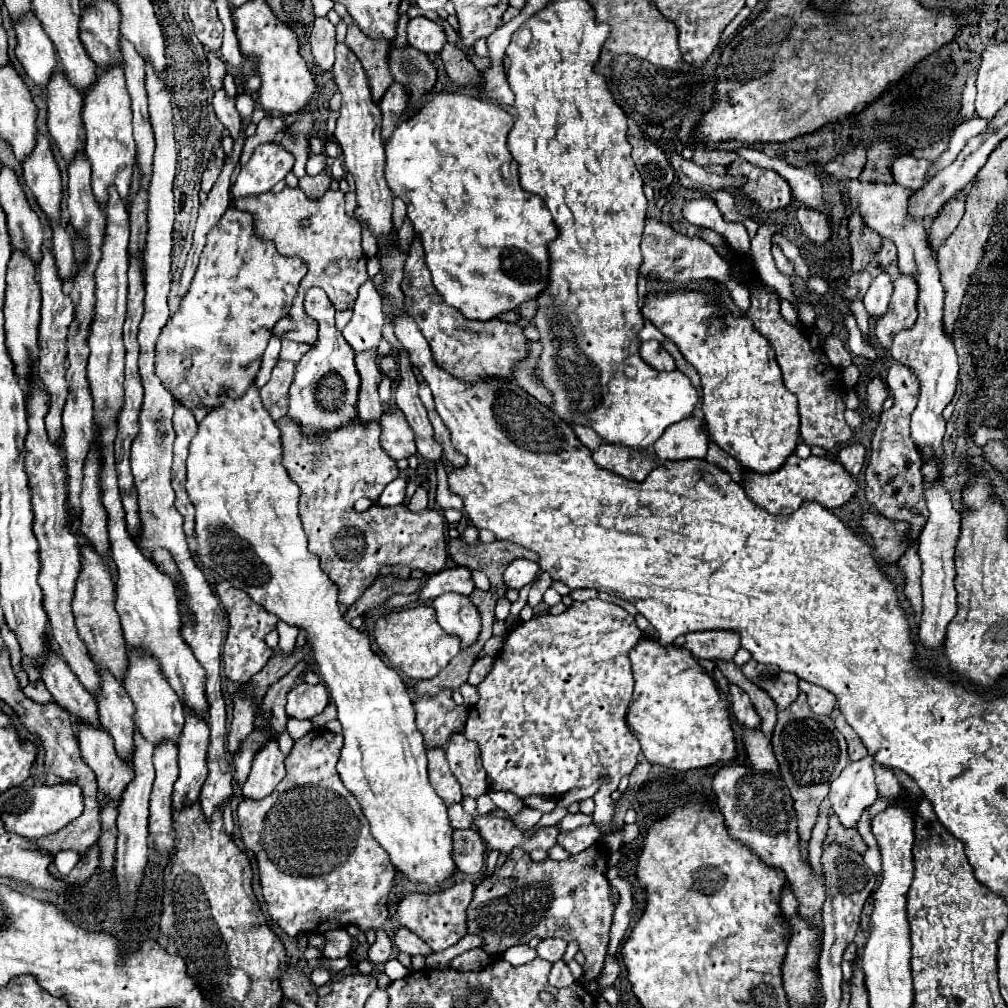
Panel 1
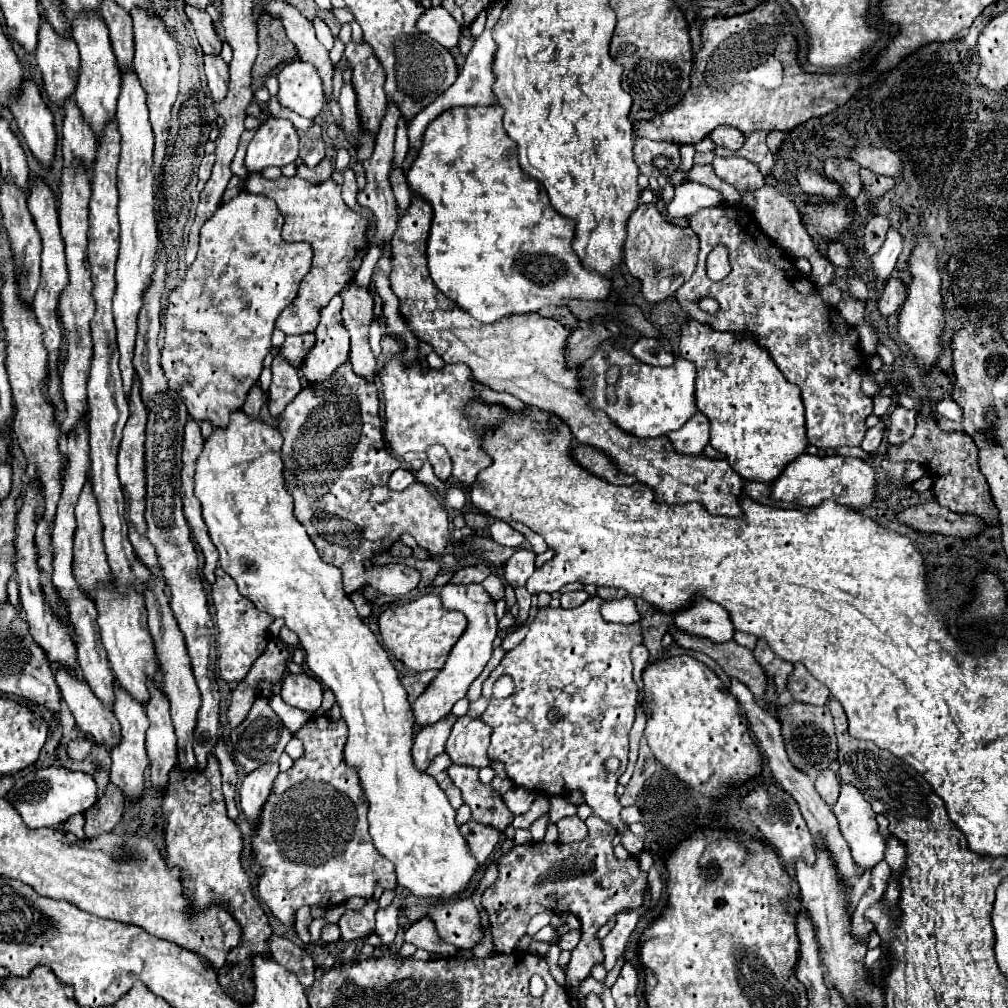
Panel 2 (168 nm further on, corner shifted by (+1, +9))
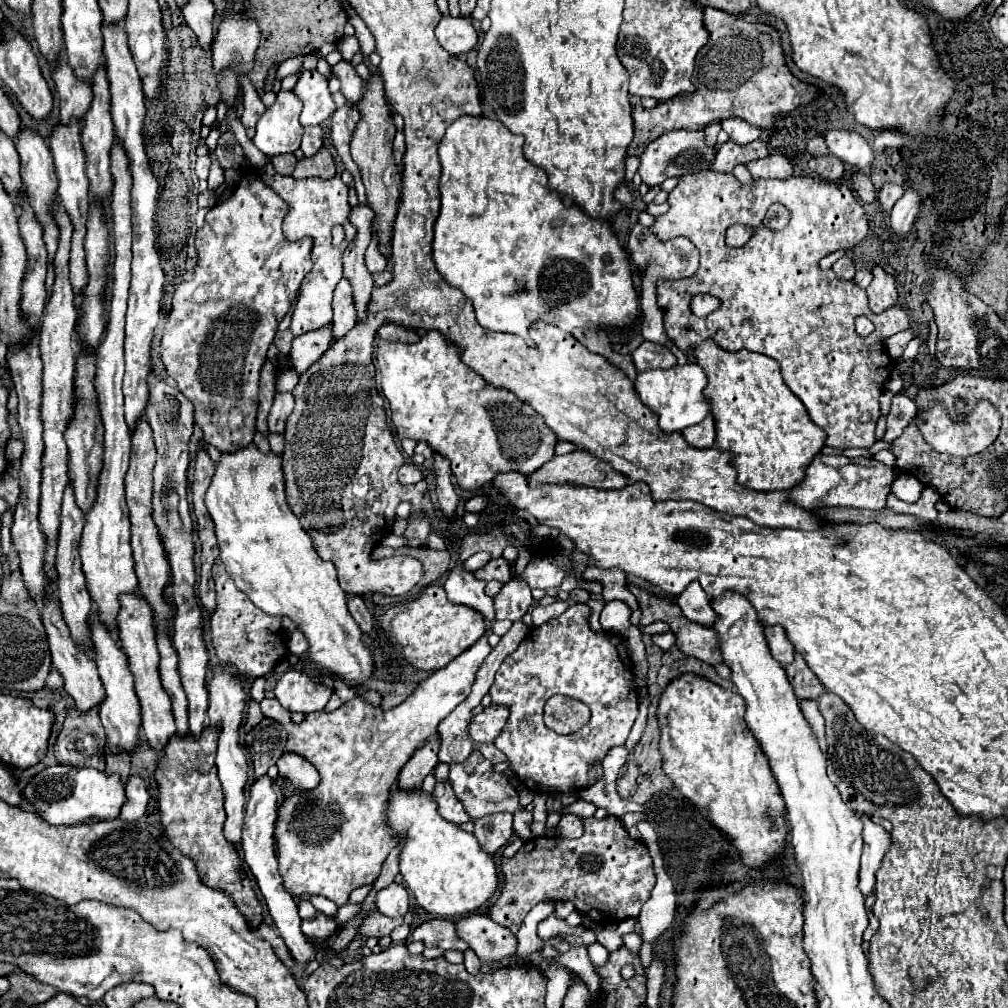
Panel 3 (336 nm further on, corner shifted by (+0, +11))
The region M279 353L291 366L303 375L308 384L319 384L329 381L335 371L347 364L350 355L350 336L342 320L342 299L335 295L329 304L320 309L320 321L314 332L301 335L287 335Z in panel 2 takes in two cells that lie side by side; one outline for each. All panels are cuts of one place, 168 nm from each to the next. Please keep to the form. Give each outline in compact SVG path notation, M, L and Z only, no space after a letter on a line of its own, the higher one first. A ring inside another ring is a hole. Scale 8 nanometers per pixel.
M335 295L326 307L320 309L320 321L314 331L314 335L316 338L315 344L312 344L311 349L308 349L303 362L297 368L298 373L303 375L303 379L308 384L319 384L329 381L341 365L348 363L350 336L342 320L342 299L340 295Z
M314 332L301 335L287 335L283 345L280 346L279 353L287 361L290 361L293 368L300 367L308 349L315 344Z

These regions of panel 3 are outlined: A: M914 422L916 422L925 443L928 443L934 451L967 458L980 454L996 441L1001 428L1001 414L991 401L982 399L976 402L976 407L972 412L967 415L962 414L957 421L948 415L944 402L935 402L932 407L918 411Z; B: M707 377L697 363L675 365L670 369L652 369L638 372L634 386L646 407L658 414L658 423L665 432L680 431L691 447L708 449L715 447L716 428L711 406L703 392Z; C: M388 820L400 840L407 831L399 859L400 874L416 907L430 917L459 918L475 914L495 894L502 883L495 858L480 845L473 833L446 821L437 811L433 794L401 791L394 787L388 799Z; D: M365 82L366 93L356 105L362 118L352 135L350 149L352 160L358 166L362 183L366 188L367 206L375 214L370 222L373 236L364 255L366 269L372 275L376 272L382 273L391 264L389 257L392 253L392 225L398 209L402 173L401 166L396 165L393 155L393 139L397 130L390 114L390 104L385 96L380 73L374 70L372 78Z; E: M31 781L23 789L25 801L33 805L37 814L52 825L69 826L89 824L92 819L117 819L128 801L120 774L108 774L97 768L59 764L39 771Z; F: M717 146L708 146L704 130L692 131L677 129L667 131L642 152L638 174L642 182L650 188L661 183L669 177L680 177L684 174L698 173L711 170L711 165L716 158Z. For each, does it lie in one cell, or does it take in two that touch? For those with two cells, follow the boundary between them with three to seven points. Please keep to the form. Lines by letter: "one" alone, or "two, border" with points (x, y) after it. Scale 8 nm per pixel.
A: one
B: two, border (710, 414), (700, 422), (680, 431)
C: one
D: two, border (373, 230), (377, 238), (378, 250), (388, 258)
E: one
F: one

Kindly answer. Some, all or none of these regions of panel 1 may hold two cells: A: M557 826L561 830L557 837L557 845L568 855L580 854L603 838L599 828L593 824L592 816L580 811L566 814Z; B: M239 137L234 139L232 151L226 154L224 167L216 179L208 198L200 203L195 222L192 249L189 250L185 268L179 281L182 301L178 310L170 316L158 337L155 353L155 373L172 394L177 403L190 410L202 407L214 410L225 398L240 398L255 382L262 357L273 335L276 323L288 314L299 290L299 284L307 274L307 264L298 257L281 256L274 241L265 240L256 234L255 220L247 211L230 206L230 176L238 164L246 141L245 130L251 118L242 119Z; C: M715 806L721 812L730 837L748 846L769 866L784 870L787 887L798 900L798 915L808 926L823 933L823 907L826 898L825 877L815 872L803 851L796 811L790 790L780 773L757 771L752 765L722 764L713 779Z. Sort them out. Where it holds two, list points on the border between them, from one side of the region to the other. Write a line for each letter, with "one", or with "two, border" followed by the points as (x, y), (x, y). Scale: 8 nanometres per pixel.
A: two, border (592, 824), (579, 825), (574, 829), (561, 832)
B: two, border (229, 205), (207, 232), (197, 268), (187, 292), (181, 297)
C: one

